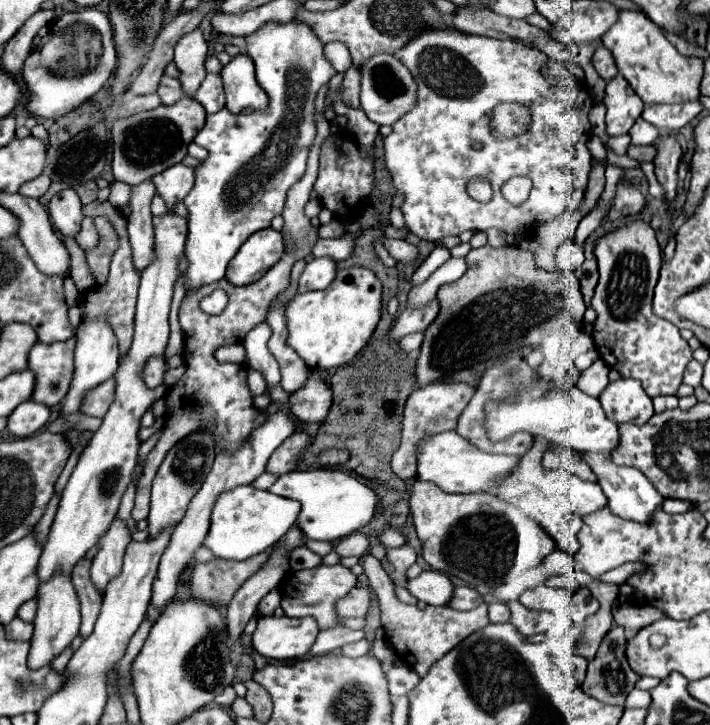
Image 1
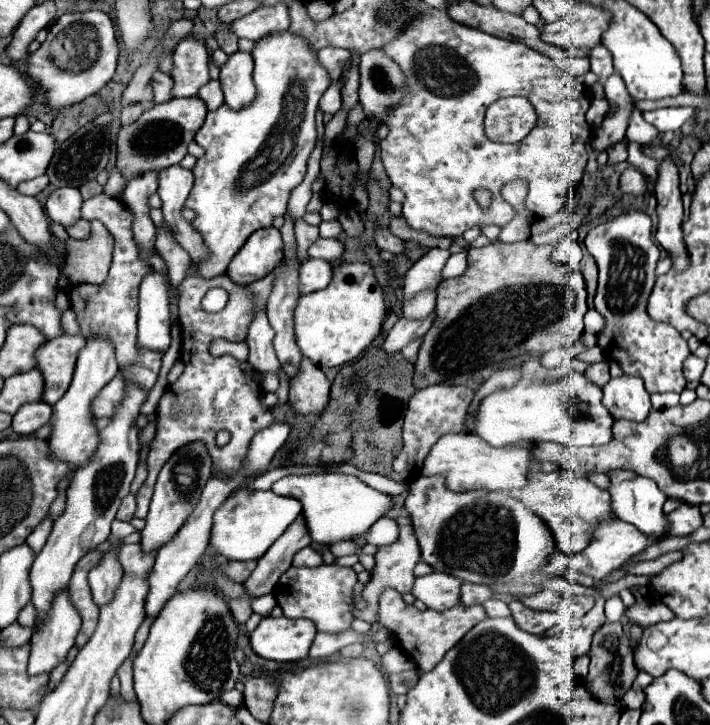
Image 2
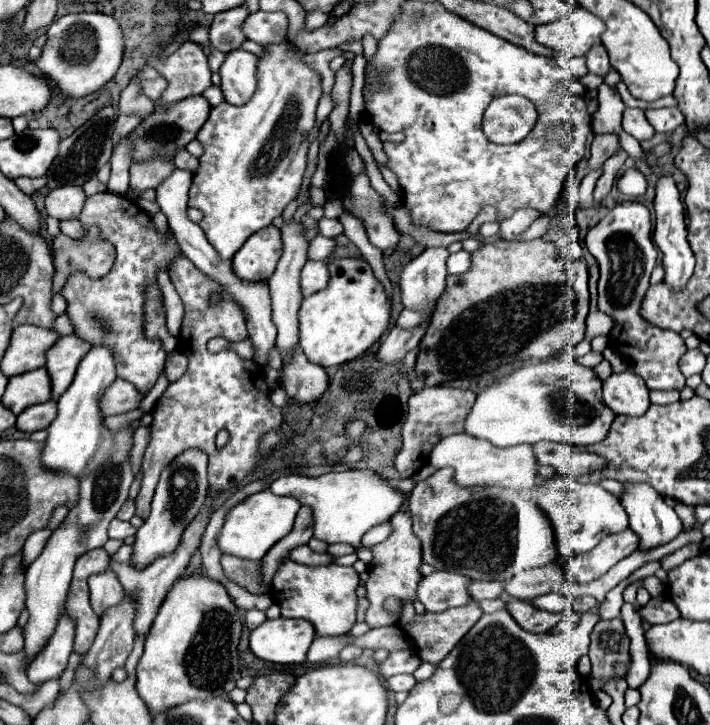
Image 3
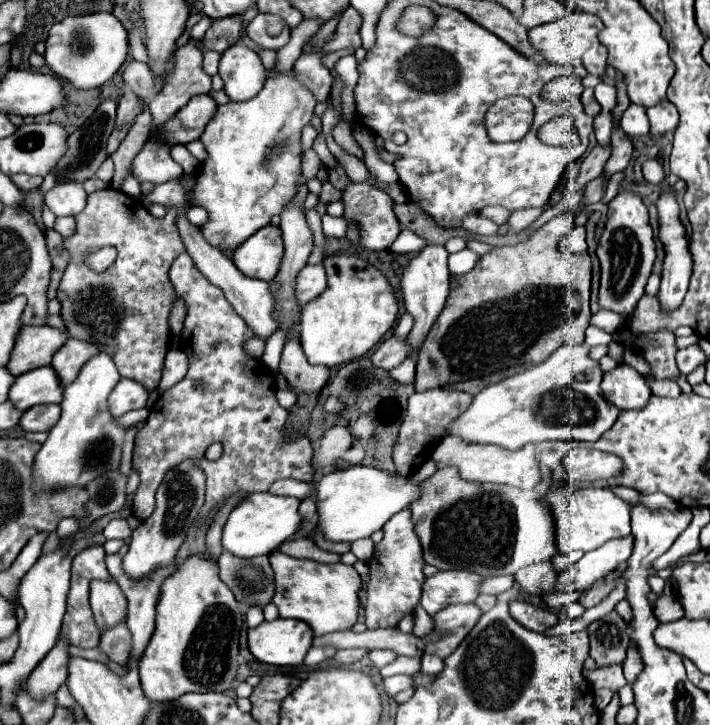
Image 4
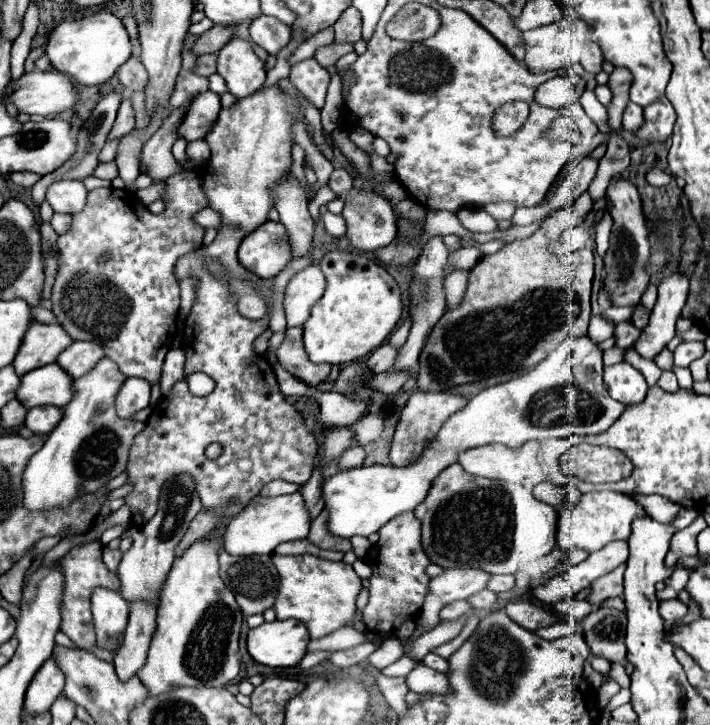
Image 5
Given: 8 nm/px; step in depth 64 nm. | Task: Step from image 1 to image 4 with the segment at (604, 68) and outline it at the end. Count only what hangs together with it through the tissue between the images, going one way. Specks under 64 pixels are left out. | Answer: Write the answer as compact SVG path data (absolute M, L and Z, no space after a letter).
M596 42L596 46L592 44L582 56L582 64L588 70L588 74L602 76L606 68L606 48L600 42Z

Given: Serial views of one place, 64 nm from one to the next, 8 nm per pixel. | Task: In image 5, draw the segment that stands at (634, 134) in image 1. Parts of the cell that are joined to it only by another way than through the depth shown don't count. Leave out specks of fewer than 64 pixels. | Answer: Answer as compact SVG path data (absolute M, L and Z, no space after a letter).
M628 102L626 110L624 110L624 114L622 114L622 126L624 126L626 130L636 130L642 120L644 120L644 118L642 118L642 108L640 108L638 104L634 104L634 102Z

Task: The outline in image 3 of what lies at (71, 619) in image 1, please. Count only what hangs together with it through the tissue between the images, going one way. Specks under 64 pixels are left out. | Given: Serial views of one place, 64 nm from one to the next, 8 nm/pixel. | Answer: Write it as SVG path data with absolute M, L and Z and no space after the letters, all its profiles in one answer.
M62 614L50 644L36 656L36 660L28 666L26 674L32 684L44 684L48 680L60 678L68 666L68 656L72 652L74 642L74 624L68 620L68 614Z

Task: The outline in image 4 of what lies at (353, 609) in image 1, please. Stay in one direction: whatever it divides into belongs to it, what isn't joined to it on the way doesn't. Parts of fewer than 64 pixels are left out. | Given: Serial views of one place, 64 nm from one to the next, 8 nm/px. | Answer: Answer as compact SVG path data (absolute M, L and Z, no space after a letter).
M410 510L398 512L392 516L384 528L384 538L382 542L376 544L372 558L368 560L370 566L370 580L368 580L368 602L364 608L366 616L366 626L370 630L374 628L394 628L398 622L414 612L414 608L420 604L422 596L422 584L426 580L422 568L424 568L424 556L422 556L422 546L420 540L414 532L412 524L412 514Z

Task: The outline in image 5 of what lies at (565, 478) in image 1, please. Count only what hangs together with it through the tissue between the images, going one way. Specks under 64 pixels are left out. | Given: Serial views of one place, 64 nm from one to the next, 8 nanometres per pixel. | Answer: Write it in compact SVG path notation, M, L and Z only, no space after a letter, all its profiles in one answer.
M590 492L590 494L582 496L578 506L562 508L562 514L560 514L562 528L558 532L558 542L566 552L570 552L572 548L582 548L586 552L596 552L596 550L604 548L608 542L628 540L632 522L636 518L646 518L646 516L648 516L648 512L628 494Z

